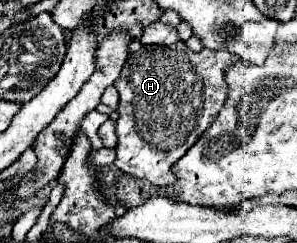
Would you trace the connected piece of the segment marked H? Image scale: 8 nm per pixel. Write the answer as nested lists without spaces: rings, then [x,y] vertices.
[[[185,42],[173,46],[141,46],[131,54],[115,82],[119,90],[121,114],[117,120],[117,160],[115,166],[155,186],[173,186],[171,166],[195,144],[211,126],[227,98],[225,68],[235,62],[235,54],[201,50],[191,52]]]

